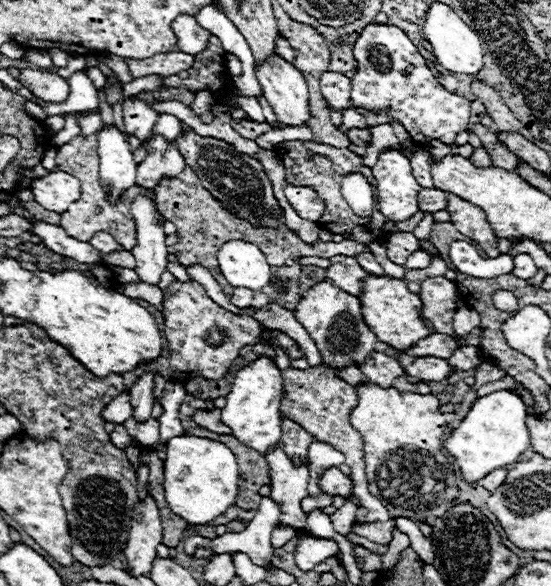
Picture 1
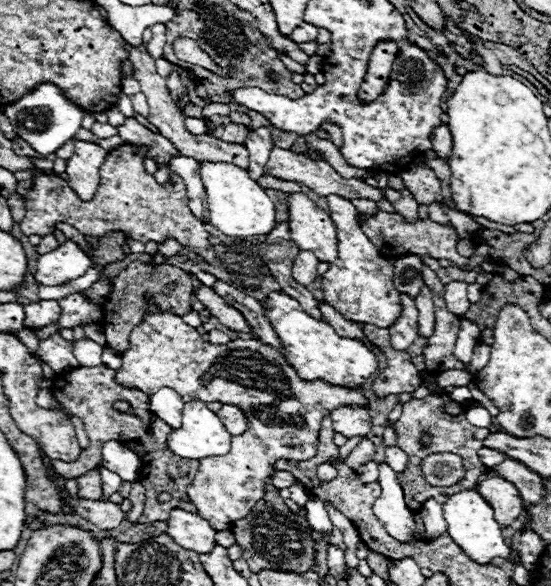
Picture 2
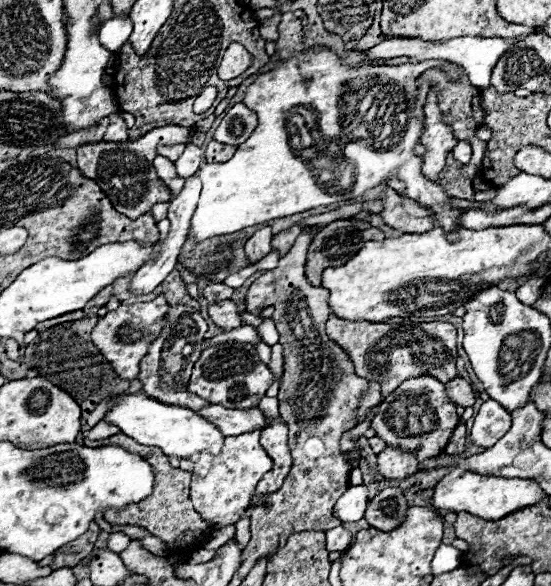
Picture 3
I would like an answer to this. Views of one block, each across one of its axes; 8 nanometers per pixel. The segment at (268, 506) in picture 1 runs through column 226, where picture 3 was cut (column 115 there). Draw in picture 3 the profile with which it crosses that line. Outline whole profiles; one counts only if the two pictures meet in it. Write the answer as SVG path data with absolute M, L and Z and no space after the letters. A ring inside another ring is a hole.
M114 532L114 534L110 534L110 538L108 538L108 550L115 552L118 554L120 550L124 550L130 544L130 538L126 536L126 534L122 534L122 532Z

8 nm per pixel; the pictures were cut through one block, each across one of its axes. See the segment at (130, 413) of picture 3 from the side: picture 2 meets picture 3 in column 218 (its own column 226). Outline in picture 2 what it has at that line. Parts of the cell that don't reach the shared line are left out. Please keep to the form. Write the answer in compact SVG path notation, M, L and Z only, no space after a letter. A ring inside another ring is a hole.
M186 402L182 426L172 428L168 436L168 448L182 458L206 458L222 456L230 448L230 434L222 426L220 418L206 408L204 402Z

